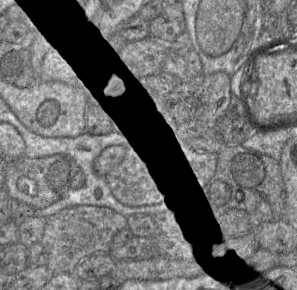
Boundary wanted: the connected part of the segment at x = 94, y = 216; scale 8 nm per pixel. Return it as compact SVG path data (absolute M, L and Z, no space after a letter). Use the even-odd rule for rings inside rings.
M78 205L65 208L46 218L41 243L48 254L47 267L52 274L73 272L85 258L109 253L115 235L127 227L127 217L107 207Z

